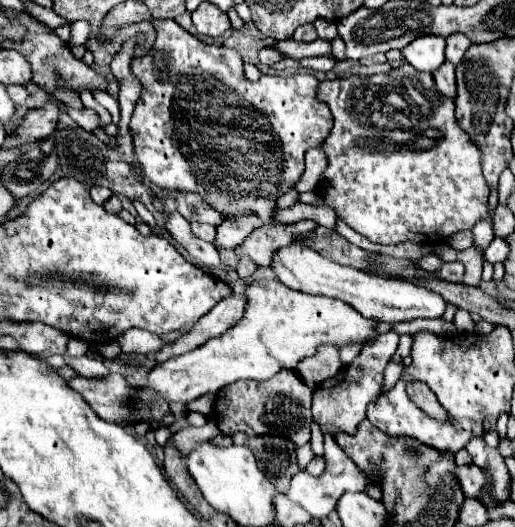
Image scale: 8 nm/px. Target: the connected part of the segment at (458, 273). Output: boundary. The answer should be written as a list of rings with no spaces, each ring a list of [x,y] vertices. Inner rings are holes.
[[[447,262],[439,272],[437,276],[447,280],[447,282],[461,282],[463,280],[463,274],[465,274],[465,266],[461,262]]]

